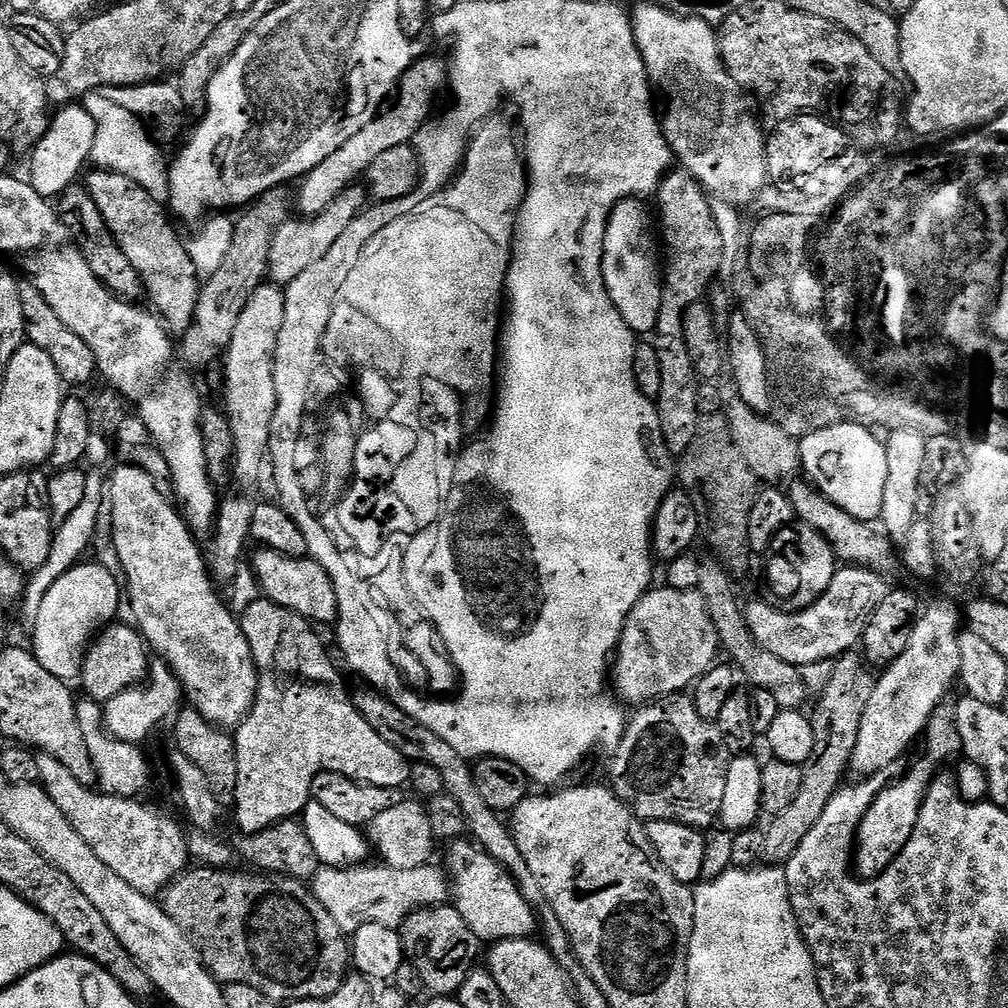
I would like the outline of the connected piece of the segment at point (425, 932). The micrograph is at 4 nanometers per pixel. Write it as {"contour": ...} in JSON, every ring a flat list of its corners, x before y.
{"contour":[[441,906,438,908,419,908,411,912,400,925,400,937,404,947,407,963,418,966,418,974,422,974,425,989,433,997,455,997,460,991,462,982,477,967,482,956,482,942,466,926,466,918,455,906]]}

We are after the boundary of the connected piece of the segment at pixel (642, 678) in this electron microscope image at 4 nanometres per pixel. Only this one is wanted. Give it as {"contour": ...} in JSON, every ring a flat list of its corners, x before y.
{"contour":[[667,586,653,587,636,603,634,610,628,615,624,634,620,637,620,647,614,653,615,659,620,659,614,664,616,684,620,687,619,699,625,705,643,706,665,696,683,693,691,689,701,676,705,676,714,667,718,660,716,655,721,655,721,652,720,635,714,624,714,618,710,616,706,598,699,590,683,592]]}

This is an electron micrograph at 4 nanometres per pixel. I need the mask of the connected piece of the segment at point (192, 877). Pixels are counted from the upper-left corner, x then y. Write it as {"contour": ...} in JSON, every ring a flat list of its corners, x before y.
{"contour":[[196,866,191,870,185,871,176,877,162,893,162,907,167,916,175,922,185,934,188,940,196,948,196,952,200,955,200,961,207,968,208,973,215,980,220,981,221,985,226,984,245,984,246,986,254,986,254,990,262,990,262,994,266,994,266,998,277,1002,291,1002,294,1000,324,1000,327,996,332,996,344,981,350,975,350,940,342,929,338,926,338,922,334,922,334,918,330,918,330,910,326,910,326,906,322,906,322,902,318,902,316,893,303,880,293,880,290,876,277,876,275,874,253,874,248,872,228,872,232,870,217,870,211,866]]}

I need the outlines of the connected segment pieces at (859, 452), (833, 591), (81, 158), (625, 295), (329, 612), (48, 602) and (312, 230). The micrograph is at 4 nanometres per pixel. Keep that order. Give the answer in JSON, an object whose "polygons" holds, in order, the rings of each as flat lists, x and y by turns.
{"polygons":[[[840,423,818,430,800,440,800,458,803,467,818,482,818,487,830,502,856,520,876,522,884,508,888,450,883,439,875,436,871,427,855,423]],[[837,567,828,589,808,608,797,612,780,606,771,608,764,600,747,601,746,612,754,638,766,650,799,669,826,659,836,660,863,641,868,623,874,618,874,610,878,610,892,592,893,585,888,584,884,576,887,575,875,568]],[[83,103,66,104,60,112,51,117,46,134,36,143,30,153,32,159,32,176,30,183,39,196,58,198,66,189,73,187,76,180,85,171,84,164,89,163,91,146,94,145,94,120,85,110]],[[629,198,620,201,612,209,604,239,604,281,610,298,618,314,622,314,626,326,630,326,630,330,637,334,652,334,658,326,664,286,662,256,658,251,658,232,654,227,654,216,652,220,644,204,647,203,643,199]],[[261,547,259,551,260,553,252,560,252,568,256,571,256,580,260,583,261,590,264,591,261,593,267,599,286,610,297,612,313,625,335,625,340,617,338,594,334,594,334,582,330,574,326,574,326,570,318,561,311,558,299,560,265,547]],[[99,562,88,563,77,564,69,572,62,574,62,578,54,582,54,586,50,586,50,594,42,598,42,610,38,610,38,622,30,629,32,636,30,648,36,653,38,662,42,662,42,667,50,674,54,674,54,678,65,682,72,682,75,676,77,679,83,673,86,649,99,633,119,617,116,615,120,612,120,600,122,604,121,581]],[[353,186,347,188,342,194,338,194,338,198,334,198,334,202,330,202,330,206,326,206,326,210,322,210,322,214,311,218,287,220,272,235,268,276,275,283,286,286,294,278,298,278,304,270,310,270,310,266,314,266,314,262,320,261,330,251,330,246,334,246,334,242,338,242,339,236,350,227,350,222,354,222,354,218,358,218,364,211,366,207,364,196,366,197,366,192,363,187]]]}

